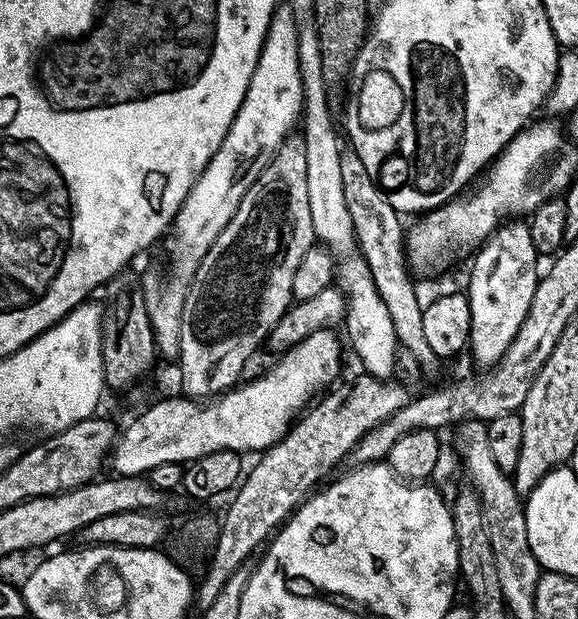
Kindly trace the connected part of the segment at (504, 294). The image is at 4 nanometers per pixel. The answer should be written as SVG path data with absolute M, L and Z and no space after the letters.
M509 219L495 229L479 246L472 261L472 274L468 277L466 296L470 303L470 335L467 348L480 367L491 367L502 359L510 343L518 335L518 327L534 303L534 291L538 280L536 260L538 254L534 239L530 239L528 222Z

